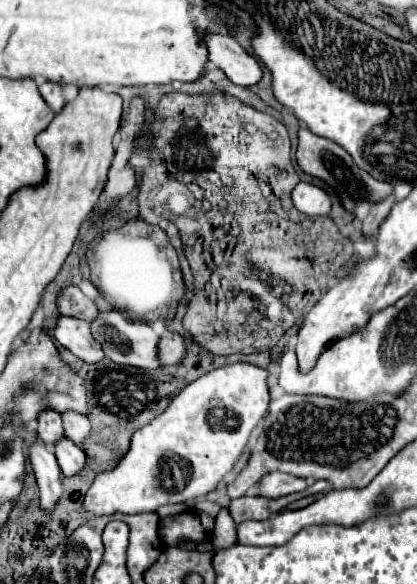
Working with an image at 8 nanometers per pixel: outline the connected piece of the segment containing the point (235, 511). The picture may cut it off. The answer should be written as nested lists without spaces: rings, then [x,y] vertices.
[[[306,491],[304,493],[298,493],[298,495],[288,495],[288,497],[280,497],[276,501],[264,501],[264,497],[240,497],[240,499],[234,499],[228,507],[232,519],[236,523],[244,523],[244,521],[264,521],[268,519],[270,515],[282,511],[288,503],[296,501],[296,499],[302,499],[306,497]]]

